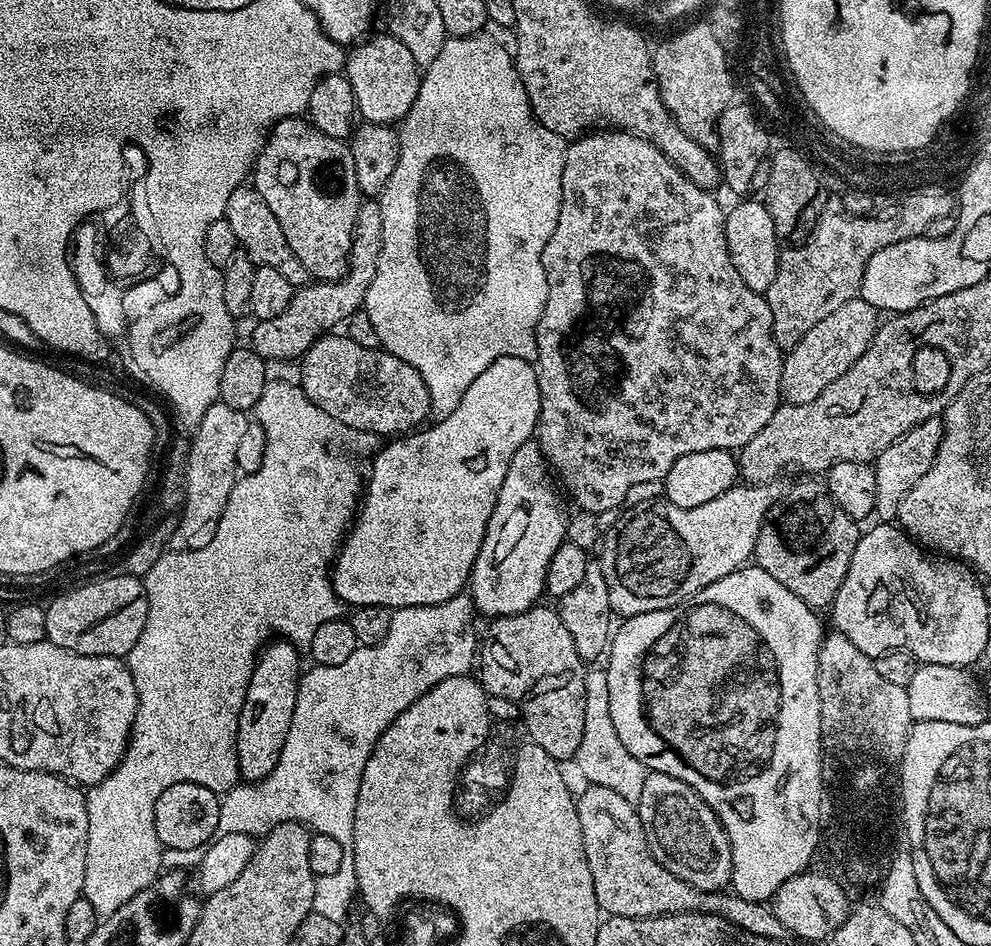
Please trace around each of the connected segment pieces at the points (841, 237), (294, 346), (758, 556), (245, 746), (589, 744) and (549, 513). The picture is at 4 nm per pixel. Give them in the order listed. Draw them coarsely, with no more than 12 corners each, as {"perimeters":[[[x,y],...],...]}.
{"perimeters":[[[829,195],[766,299],[790,350],[857,299],[879,248],[953,215],[948,196]],[[379,199],[361,203],[341,280],[297,288],[256,320],[266,362],[303,357],[364,307],[382,250]],[[804,478],[773,504],[755,567],[817,610],[862,535]],[[265,643],[238,714],[244,782],[278,766],[302,675],[297,645]],[[589,671],[574,757],[588,784],[636,802],[648,769],[610,722],[607,671]],[[539,443],[514,450],[470,595],[513,616],[568,535]]]}

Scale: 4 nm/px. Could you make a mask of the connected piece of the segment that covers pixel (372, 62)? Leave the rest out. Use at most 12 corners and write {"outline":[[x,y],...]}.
{"outline":[[397,36],[347,53],[357,113],[395,125],[418,98],[422,68]]}

